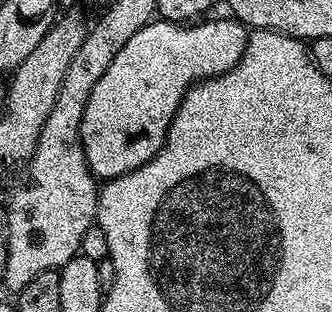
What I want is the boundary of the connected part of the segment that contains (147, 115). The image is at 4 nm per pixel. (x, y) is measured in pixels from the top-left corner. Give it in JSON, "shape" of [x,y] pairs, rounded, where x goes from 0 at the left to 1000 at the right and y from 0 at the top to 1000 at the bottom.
{"shape":[[[702,54],[678,58],[623,58],[569,80],[509,74],[503,61],[458,67],[398,106],[373,157],[337,183],[313,247],[277,272],[241,401],[253,503],[286,574],[349,574],[458,516],[494,465],[560,292],[611,253],[672,240],[726,196],[747,90]]]}

